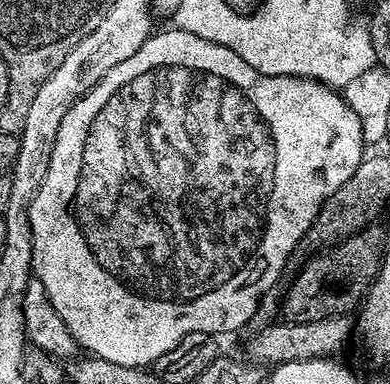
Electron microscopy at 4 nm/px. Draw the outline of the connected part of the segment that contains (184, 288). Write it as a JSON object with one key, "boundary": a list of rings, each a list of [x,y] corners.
{"boundary":[[[176,26],[170,27],[170,29],[170,32],[154,31],[147,38],[147,42],[143,42],[143,46],[139,46],[139,50],[135,50],[135,54],[131,54],[131,58],[126,58],[114,68],[107,70],[105,76],[98,81],[94,88],[87,90],[76,102],[70,105],[67,112],[63,114],[63,120],[59,122],[59,132],[53,142],[47,174],[43,178],[35,198],[29,204],[29,221],[31,222],[31,238],[33,239],[32,275],[39,282],[43,282],[43,290],[46,291],[51,306],[58,312],[59,318],[66,324],[67,330],[70,331],[76,343],[82,349],[86,348],[84,350],[86,353],[129,368],[145,368],[153,365],[160,356],[167,354],[167,350],[171,350],[187,334],[233,332],[236,328],[243,327],[248,320],[252,321],[257,315],[257,307],[260,306],[262,298],[272,289],[269,287],[280,278],[281,271],[284,270],[285,263],[289,260],[289,255],[297,248],[297,243],[301,239],[303,241],[306,239],[309,229],[313,227],[313,220],[327,202],[327,198],[331,198],[331,194],[335,194],[335,190],[339,190],[339,186],[343,186],[343,182],[347,182],[347,178],[351,178],[351,174],[355,174],[359,162],[367,152],[359,118],[355,114],[355,110],[351,110],[351,106],[345,101],[345,97],[340,91],[330,88],[327,84],[321,84],[317,80],[309,80],[306,76],[268,76],[251,66],[247,66],[247,62],[243,62],[243,58],[239,58],[239,54],[235,54],[235,50],[227,50],[227,46],[219,46],[207,38],[199,38],[199,34],[184,32],[182,28]]]}

